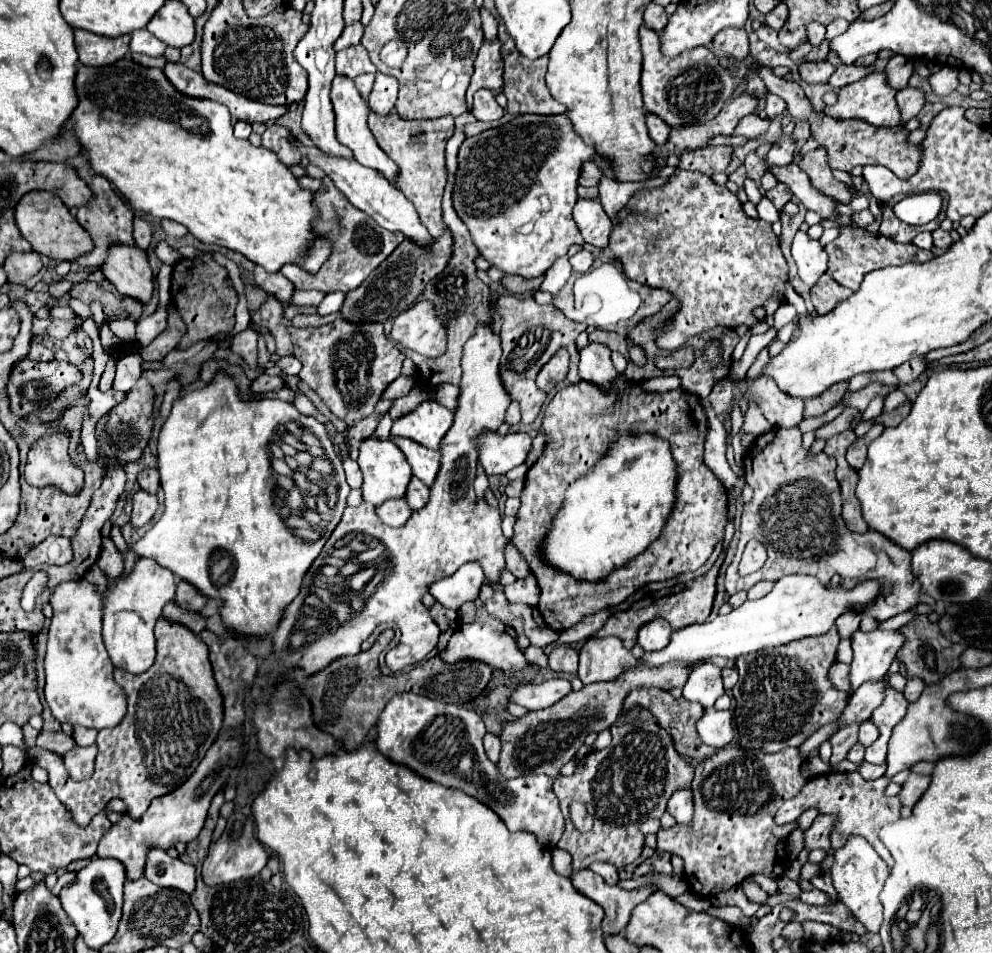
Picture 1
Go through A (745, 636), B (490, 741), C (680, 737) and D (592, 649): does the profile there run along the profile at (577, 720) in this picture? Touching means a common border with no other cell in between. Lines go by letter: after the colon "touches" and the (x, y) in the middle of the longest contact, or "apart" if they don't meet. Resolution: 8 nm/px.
A: touches (665, 663)
B: touches (500, 750)
C: touches (641, 687)
D: touches (611, 681)

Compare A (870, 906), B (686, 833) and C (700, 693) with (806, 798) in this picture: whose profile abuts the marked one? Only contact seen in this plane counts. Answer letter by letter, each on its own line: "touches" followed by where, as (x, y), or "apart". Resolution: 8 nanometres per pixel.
A: touches (872, 847)
B: touches (781, 805)
C: apart

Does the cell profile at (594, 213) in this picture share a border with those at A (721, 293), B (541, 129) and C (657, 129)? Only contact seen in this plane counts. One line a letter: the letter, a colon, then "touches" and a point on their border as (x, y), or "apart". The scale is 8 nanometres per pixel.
A: touches (610, 236)
B: touches (576, 222)
C: apart

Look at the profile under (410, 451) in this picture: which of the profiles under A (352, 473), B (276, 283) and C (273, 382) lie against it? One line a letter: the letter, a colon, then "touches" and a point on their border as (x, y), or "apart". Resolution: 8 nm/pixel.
A: apart
B: apart
C: apart

